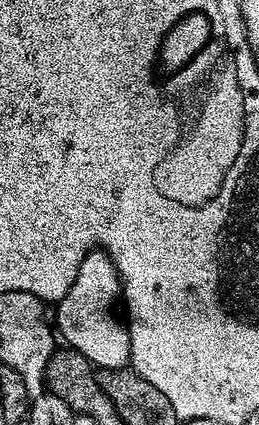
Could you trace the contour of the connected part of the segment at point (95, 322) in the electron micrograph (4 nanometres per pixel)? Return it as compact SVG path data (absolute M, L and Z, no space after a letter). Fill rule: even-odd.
M83 270L76 275L69 294L58 301L53 320L59 323L57 332L63 335L66 347L80 352L87 361L99 370L114 370L128 367L131 358L131 339L127 333L124 317L115 307L121 304L121 288L118 275L94 276Z

